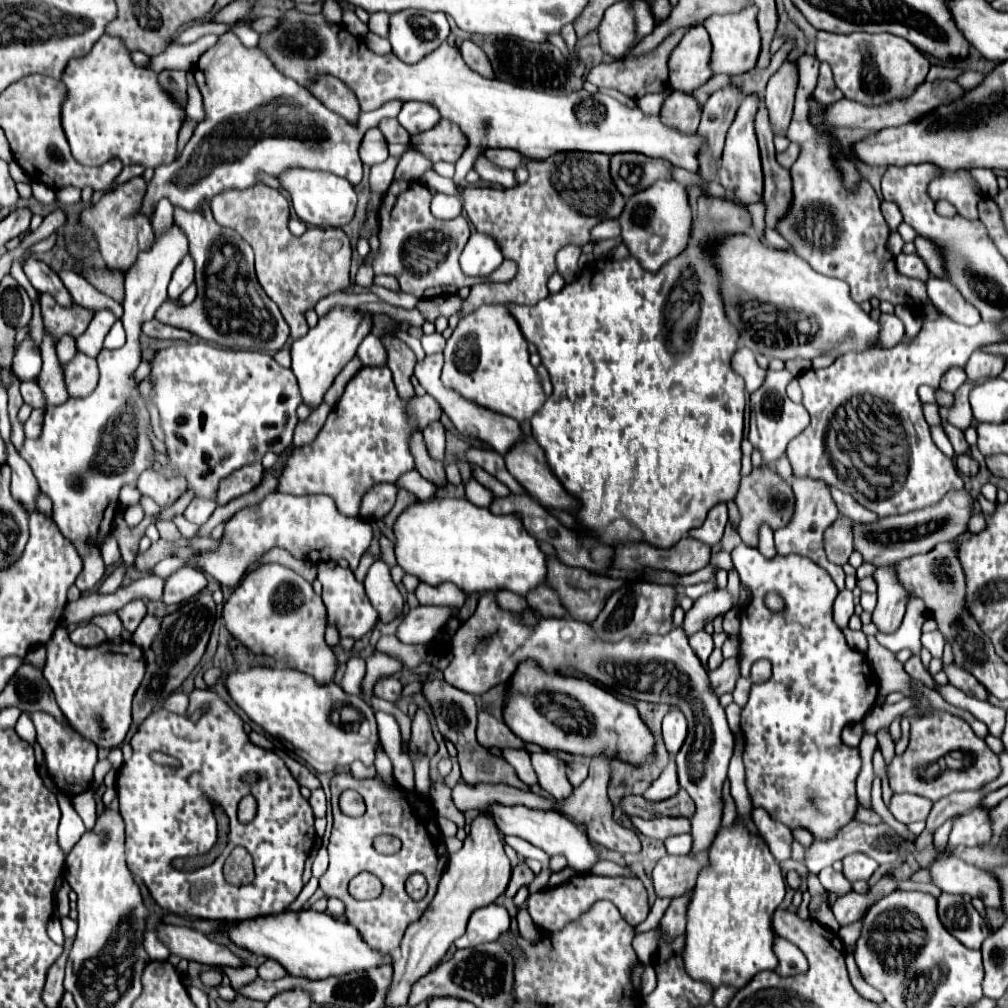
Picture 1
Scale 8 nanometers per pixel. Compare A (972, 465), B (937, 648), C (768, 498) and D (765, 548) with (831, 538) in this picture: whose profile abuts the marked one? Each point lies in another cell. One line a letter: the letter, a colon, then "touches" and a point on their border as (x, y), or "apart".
A: apart
B: apart
C: apart
D: apart

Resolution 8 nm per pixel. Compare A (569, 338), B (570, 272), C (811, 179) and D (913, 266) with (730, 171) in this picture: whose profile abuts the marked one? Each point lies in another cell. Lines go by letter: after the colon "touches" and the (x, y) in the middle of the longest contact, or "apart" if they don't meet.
A: touches (738, 202)
B: apart
C: apart
D: apart

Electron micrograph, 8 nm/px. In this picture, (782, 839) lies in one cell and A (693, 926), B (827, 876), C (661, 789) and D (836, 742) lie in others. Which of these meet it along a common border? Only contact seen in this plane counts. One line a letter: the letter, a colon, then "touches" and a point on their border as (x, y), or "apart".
A: touches (767, 846)
B: apart
C: apart
D: touches (772, 818)

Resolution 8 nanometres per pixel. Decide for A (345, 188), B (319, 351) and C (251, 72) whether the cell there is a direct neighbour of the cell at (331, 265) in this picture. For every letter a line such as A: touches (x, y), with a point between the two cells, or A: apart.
A: touches (324, 227)
B: touches (303, 336)
C: touches (232, 189)

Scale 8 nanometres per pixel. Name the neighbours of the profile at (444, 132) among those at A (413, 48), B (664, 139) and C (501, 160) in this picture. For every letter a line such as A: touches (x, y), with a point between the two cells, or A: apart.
A: apart
B: touches (463, 134)
C: apart

